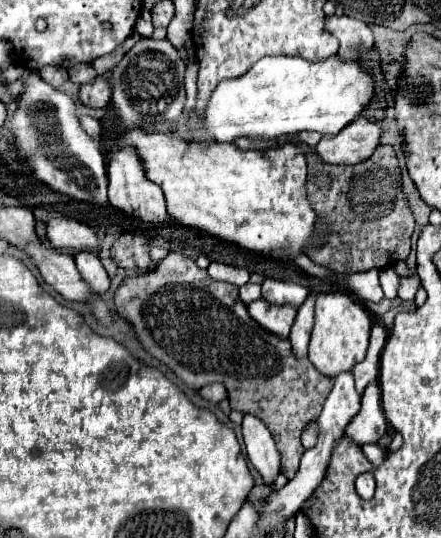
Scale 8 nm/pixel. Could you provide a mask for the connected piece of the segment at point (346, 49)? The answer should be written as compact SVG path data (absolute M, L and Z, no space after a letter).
M327 17L327 31L339 39L339 55L343 59L359 59L373 47L371 29L353 17Z

